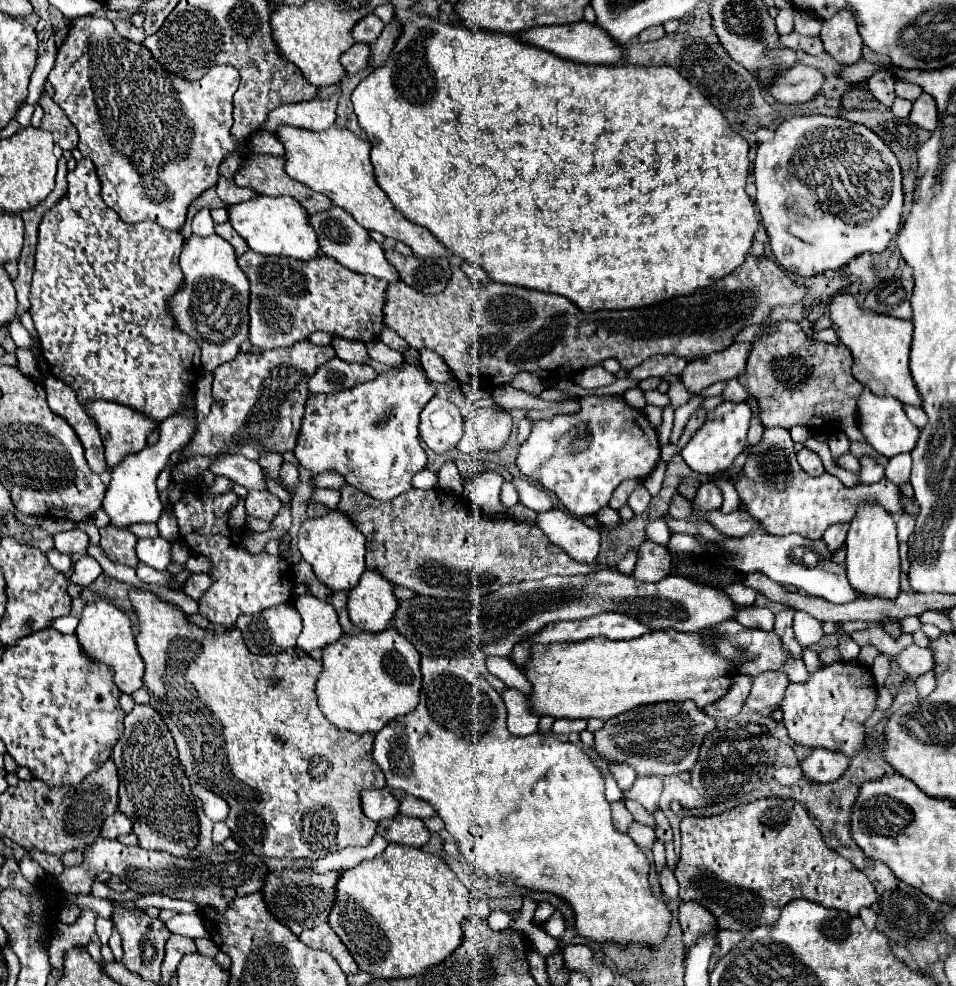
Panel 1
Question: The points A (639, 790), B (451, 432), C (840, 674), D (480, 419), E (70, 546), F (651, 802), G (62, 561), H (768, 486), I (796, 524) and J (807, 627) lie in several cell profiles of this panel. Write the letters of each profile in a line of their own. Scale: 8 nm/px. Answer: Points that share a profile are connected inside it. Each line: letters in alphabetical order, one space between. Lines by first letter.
A F
B
C
D
E
G
H I
J

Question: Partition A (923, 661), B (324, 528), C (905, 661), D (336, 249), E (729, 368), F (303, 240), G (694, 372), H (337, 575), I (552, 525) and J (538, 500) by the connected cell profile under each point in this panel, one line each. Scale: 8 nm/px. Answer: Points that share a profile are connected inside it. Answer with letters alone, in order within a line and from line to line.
A C
B H
D
E G
F
I
J

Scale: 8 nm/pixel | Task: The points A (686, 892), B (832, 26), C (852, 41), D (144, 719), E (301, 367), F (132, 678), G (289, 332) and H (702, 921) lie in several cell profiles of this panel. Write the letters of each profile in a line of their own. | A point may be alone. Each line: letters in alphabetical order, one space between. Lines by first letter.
A
B C
D
E
F
G
H

